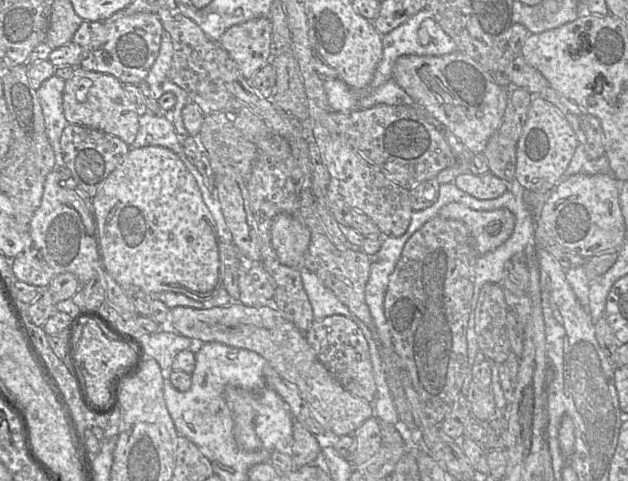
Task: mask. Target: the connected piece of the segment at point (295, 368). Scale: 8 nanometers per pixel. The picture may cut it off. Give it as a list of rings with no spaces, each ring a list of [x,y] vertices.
[[[235,303],[228,307],[217,306],[211,309],[175,307],[171,309],[168,325],[181,335],[197,340],[197,342],[218,342],[258,353],[267,360],[281,378],[297,388],[300,396],[308,403],[319,423],[338,436],[352,435],[365,420],[374,416],[372,404],[351,394],[337,382],[318,359],[306,341],[305,334],[276,307],[249,307],[241,303]]]

